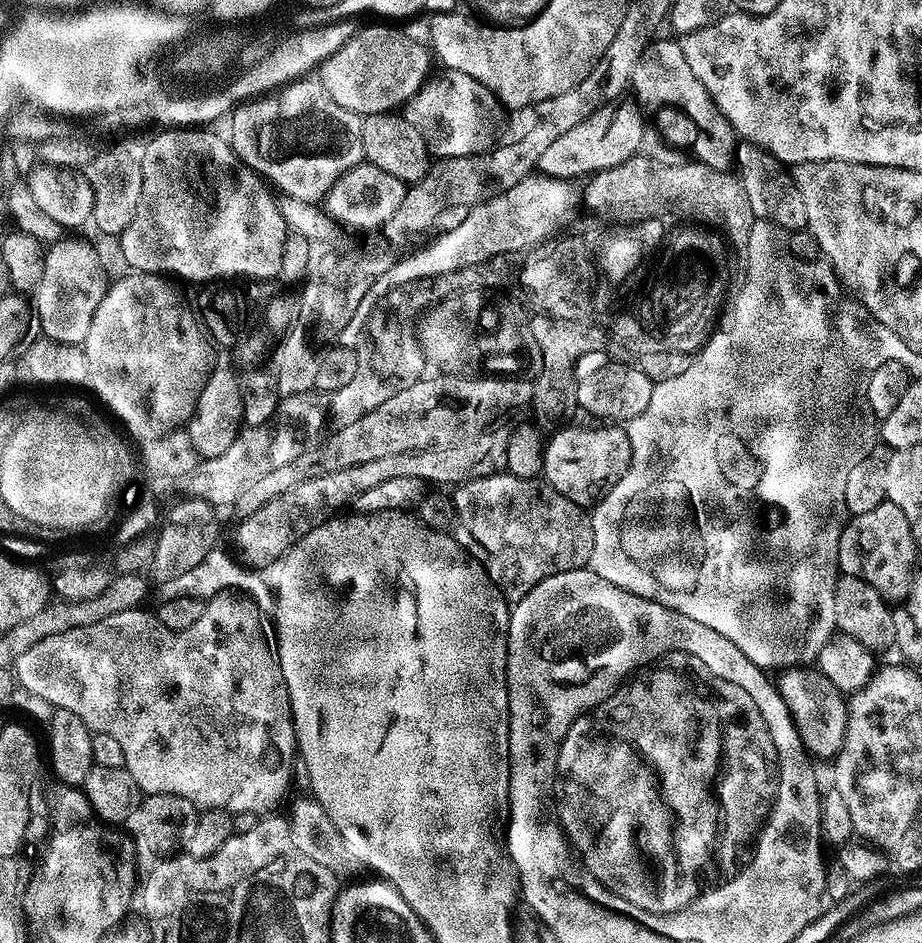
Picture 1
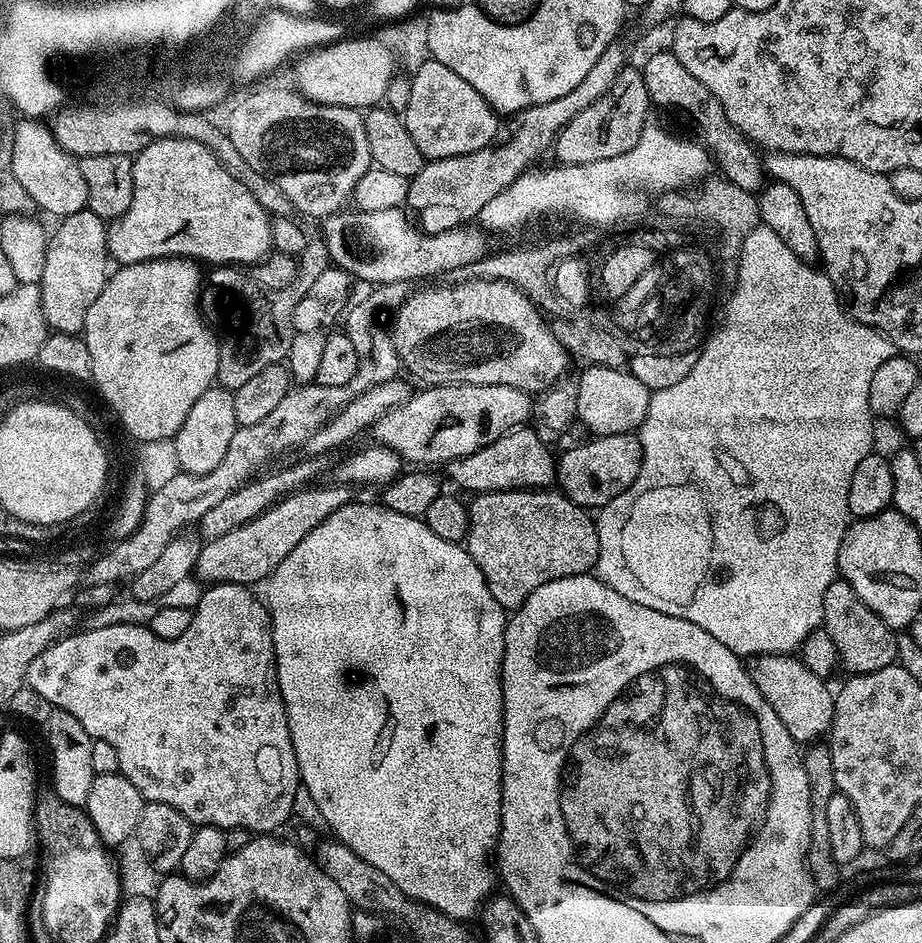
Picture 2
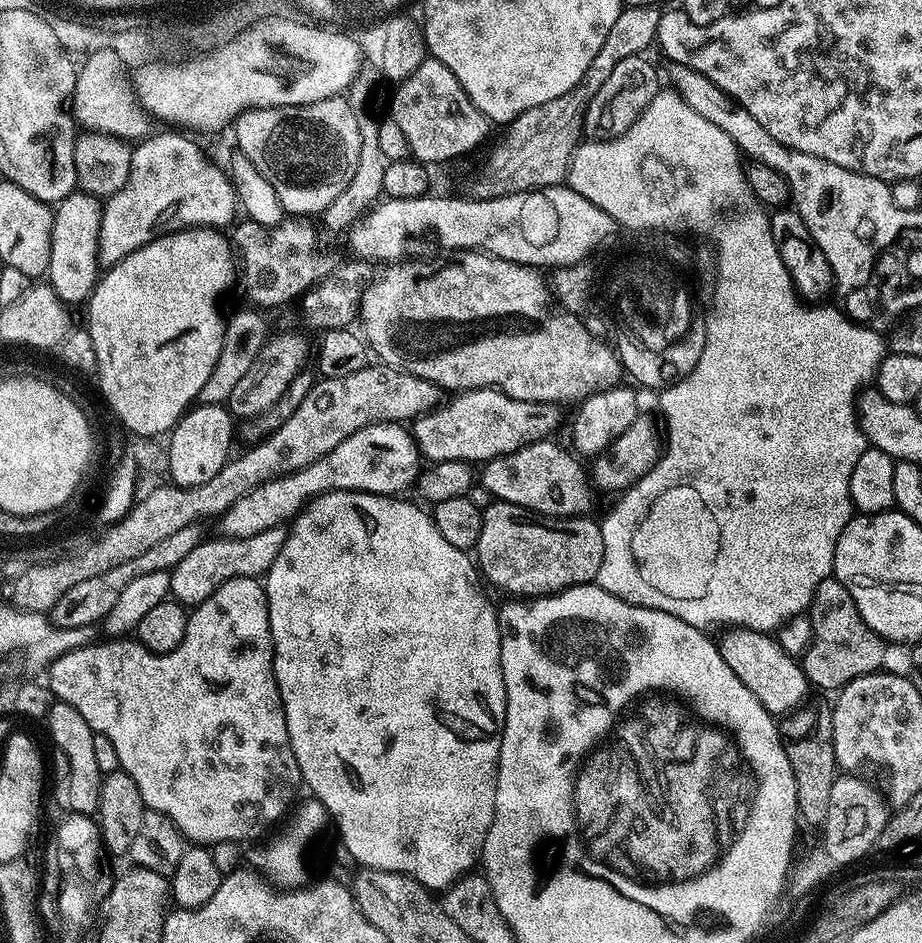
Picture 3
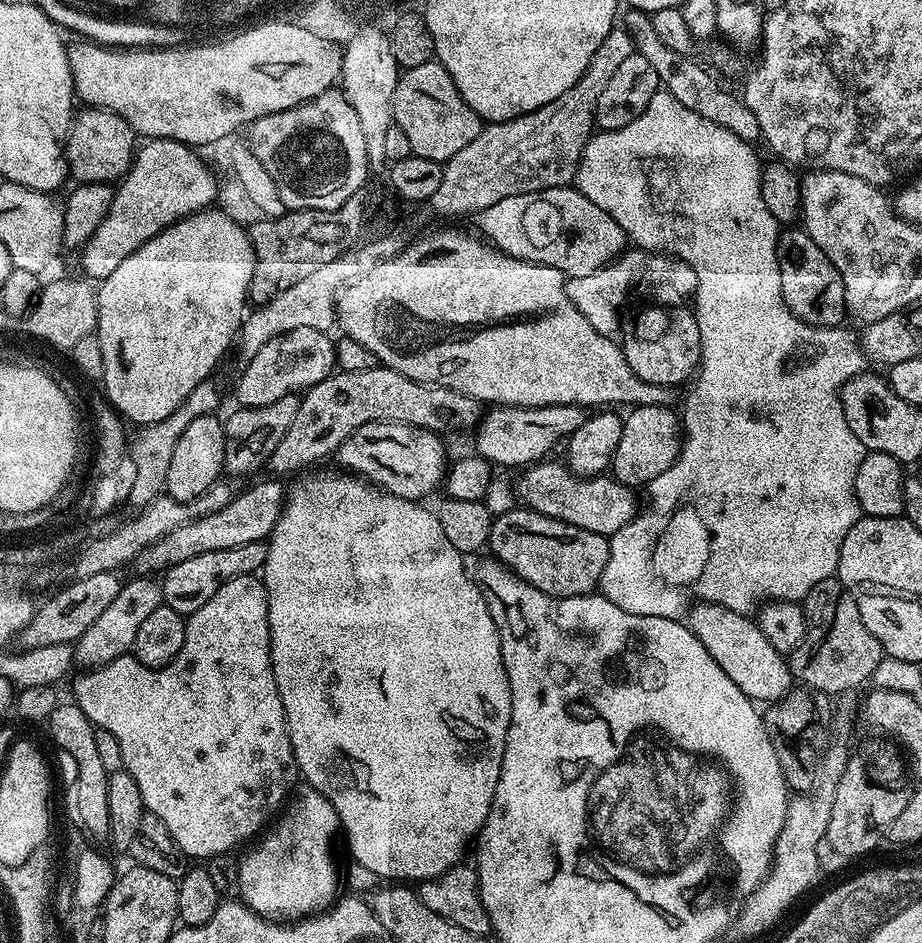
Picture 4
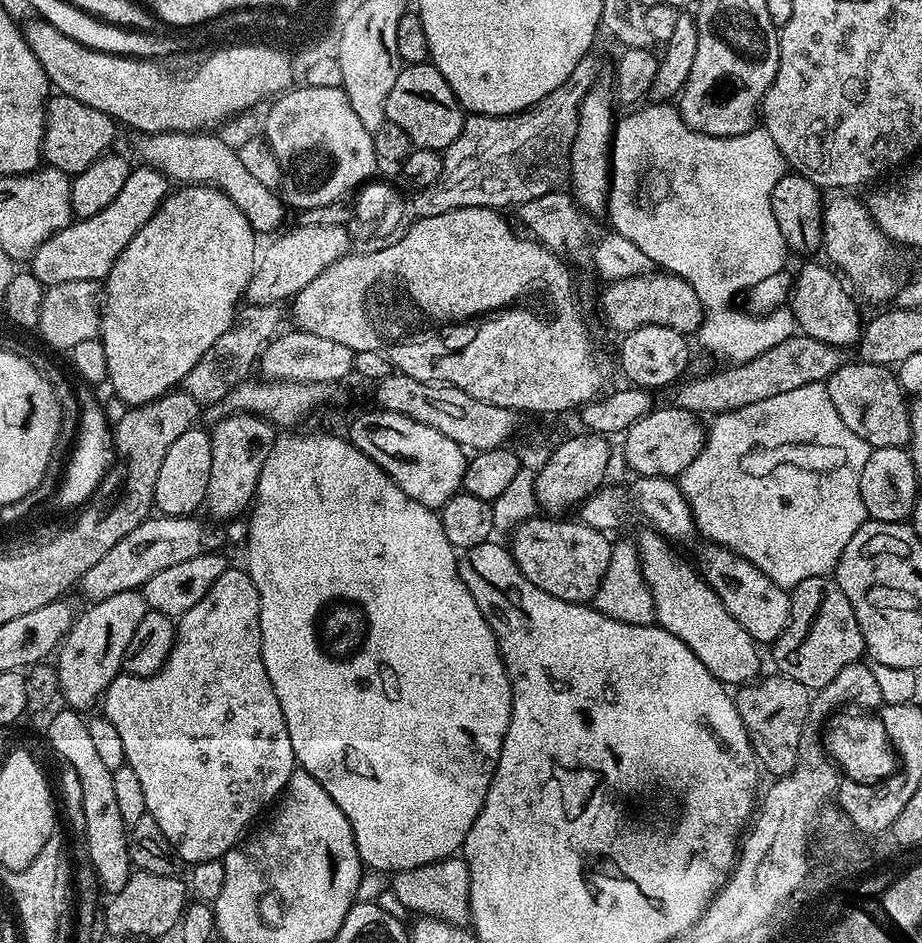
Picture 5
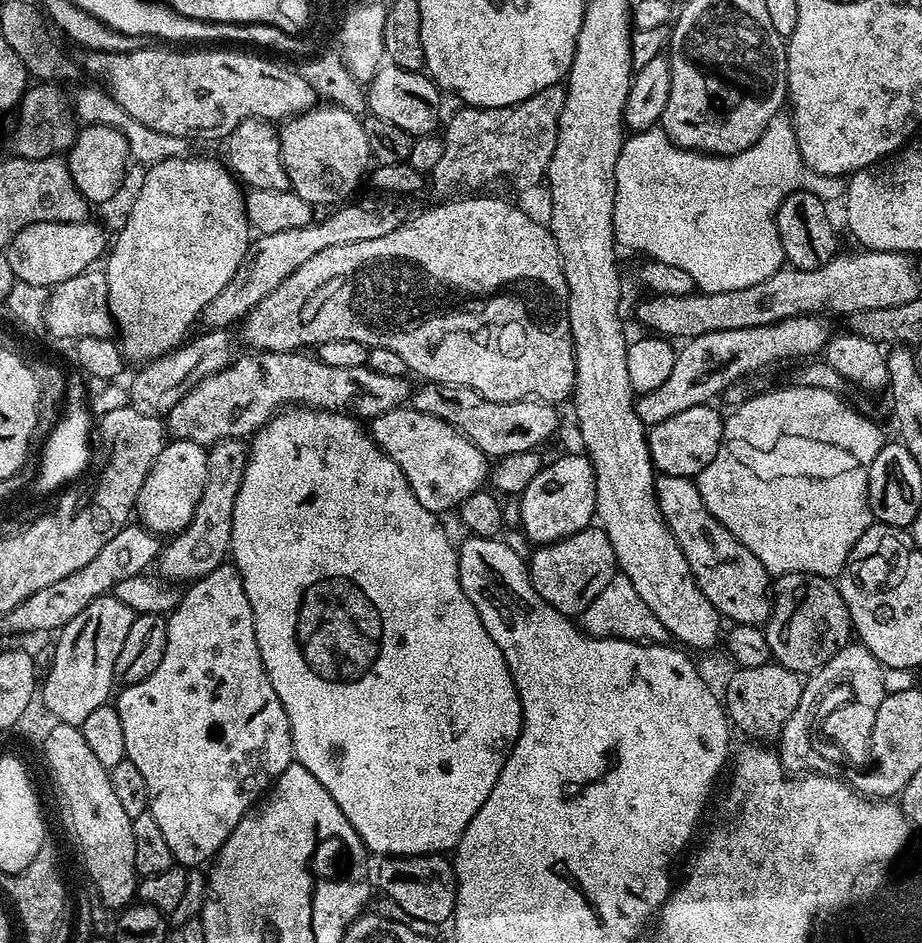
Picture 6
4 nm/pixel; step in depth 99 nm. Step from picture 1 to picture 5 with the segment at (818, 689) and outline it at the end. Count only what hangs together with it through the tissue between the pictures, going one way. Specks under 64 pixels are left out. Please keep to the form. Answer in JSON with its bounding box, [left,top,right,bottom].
[634,531,761,686]

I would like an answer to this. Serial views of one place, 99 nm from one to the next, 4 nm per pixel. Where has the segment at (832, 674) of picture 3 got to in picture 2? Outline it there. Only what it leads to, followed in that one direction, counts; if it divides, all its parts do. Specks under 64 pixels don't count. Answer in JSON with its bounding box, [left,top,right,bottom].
[822,578,897,674]

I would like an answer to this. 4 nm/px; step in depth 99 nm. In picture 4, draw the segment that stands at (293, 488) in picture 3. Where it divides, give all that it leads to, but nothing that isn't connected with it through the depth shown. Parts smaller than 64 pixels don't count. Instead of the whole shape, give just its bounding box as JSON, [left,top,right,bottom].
[134,422,446,574]

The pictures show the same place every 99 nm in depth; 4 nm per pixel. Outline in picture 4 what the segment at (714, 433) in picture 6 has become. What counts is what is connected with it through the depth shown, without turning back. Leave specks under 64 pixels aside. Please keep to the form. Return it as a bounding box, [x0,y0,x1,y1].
[610,404,682,490]

